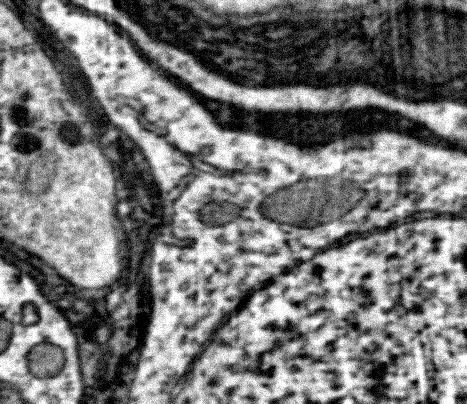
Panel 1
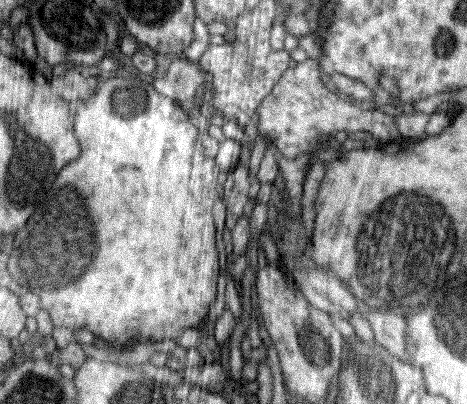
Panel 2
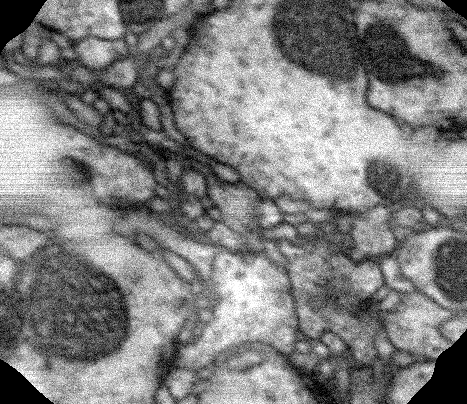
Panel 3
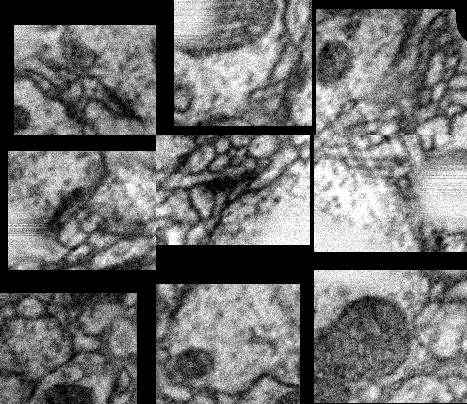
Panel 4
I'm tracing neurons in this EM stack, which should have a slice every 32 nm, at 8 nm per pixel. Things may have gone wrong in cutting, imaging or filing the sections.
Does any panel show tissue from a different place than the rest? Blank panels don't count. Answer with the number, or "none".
1

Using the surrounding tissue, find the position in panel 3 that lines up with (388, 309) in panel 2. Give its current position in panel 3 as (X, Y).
(39, 255)

